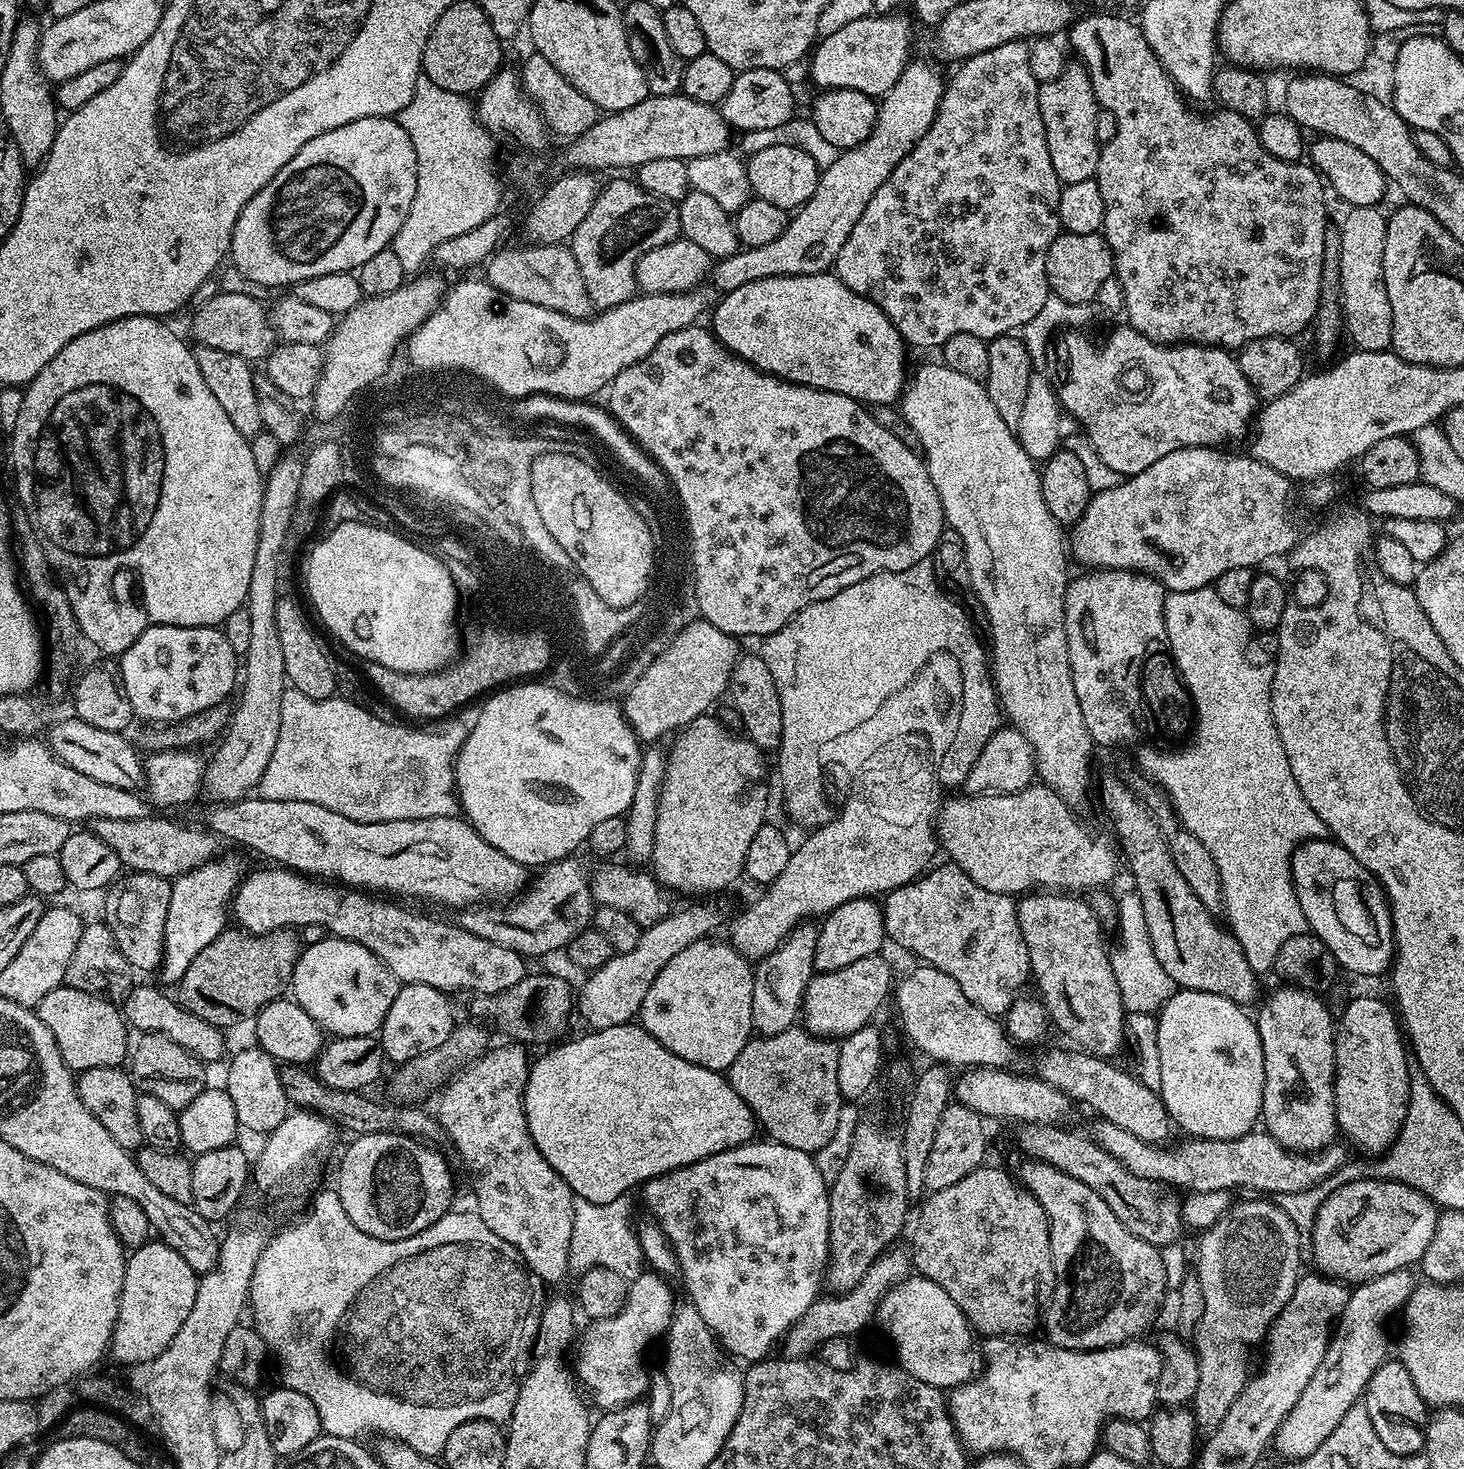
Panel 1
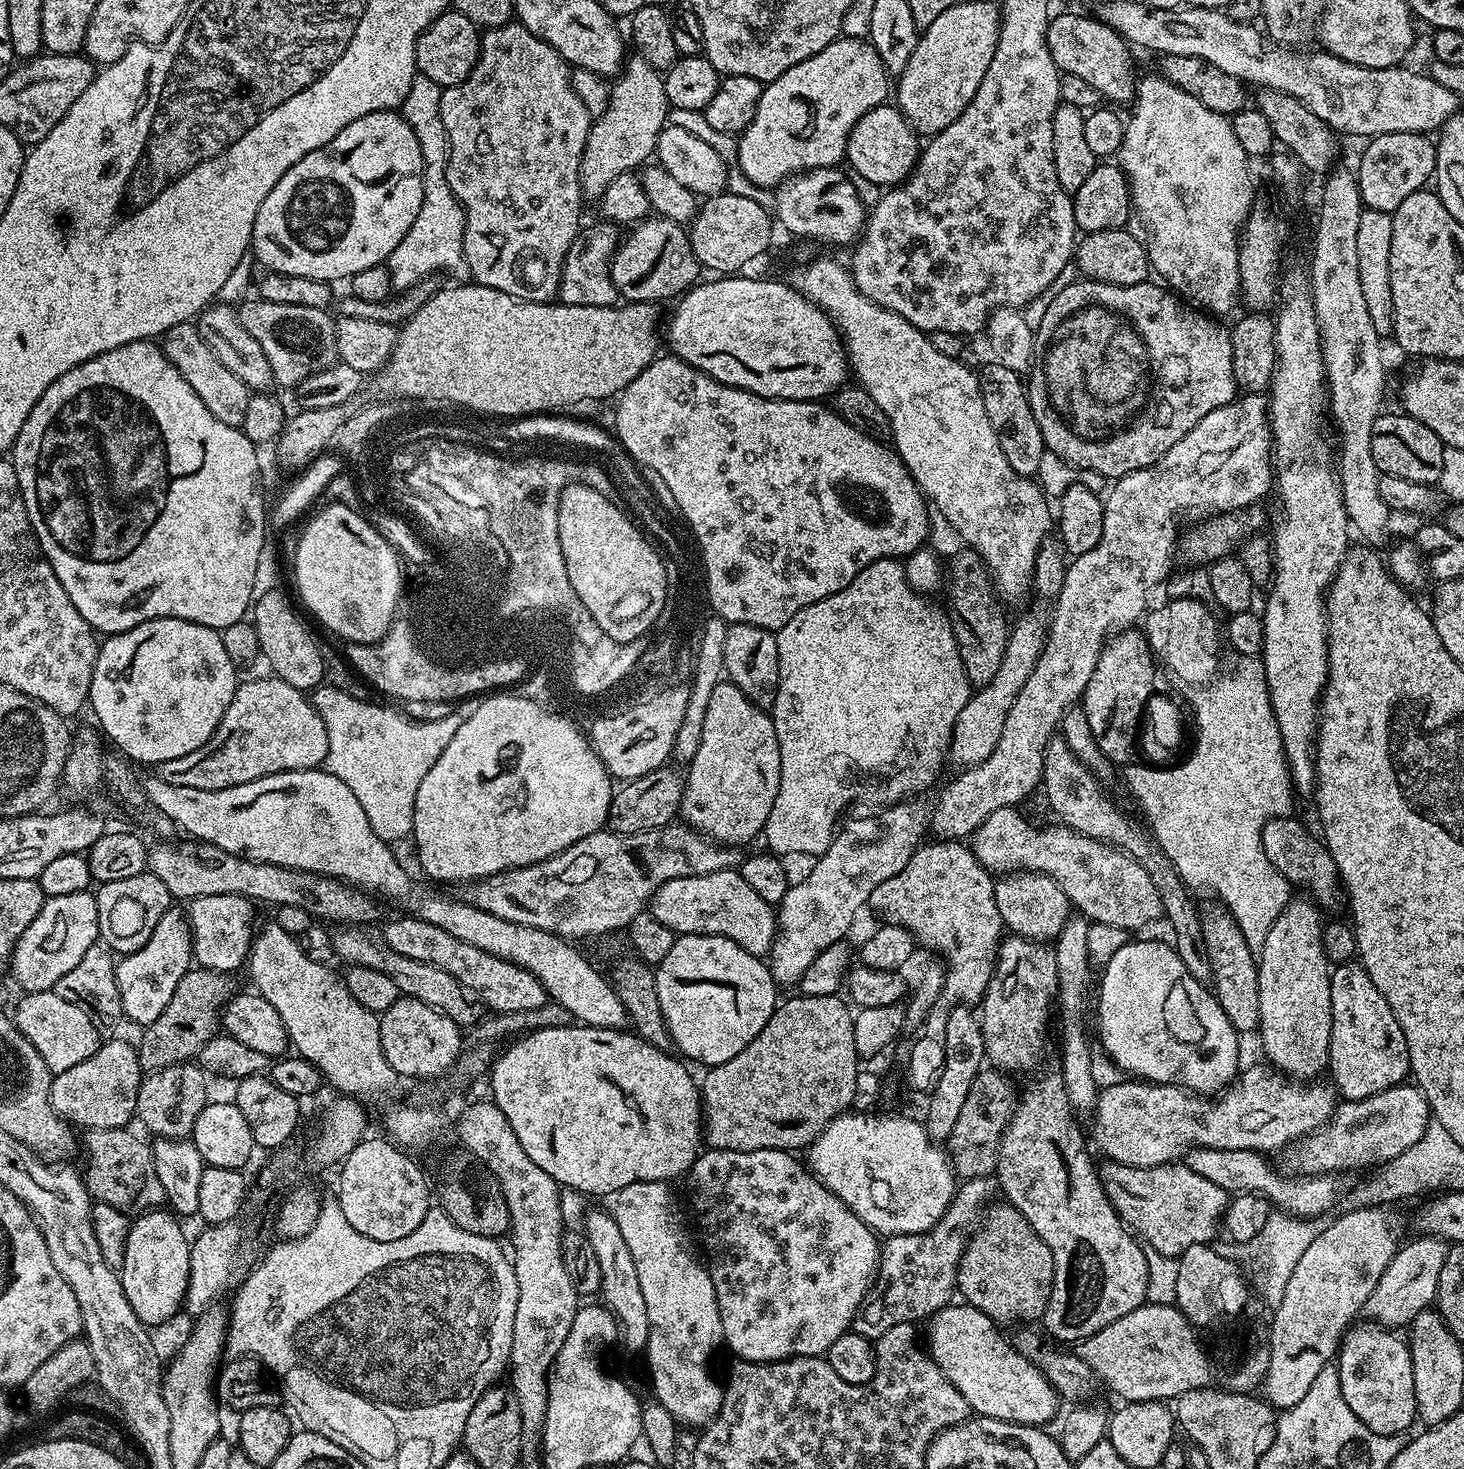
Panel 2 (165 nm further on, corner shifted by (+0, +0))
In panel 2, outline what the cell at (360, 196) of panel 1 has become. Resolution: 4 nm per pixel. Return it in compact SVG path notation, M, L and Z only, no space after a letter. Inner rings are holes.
M399 111L371 112L366 118L350 122L326 146L306 154L278 178L278 186L266 194L266 202L262 202L254 218L251 250L268 272L347 281L358 270L387 261L394 246L406 238L406 230L414 226L414 218L422 210L423 193L424 159L414 130L410 130Z

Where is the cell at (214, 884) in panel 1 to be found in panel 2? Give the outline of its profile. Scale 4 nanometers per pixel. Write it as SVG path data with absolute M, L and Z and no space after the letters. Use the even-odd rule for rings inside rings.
M176 906L169 907L162 918L158 918L158 926L154 926L154 934L137 952L121 955L116 960L116 981L118 994L122 998L122 1010L127 1019L132 1019L139 1026L147 1026L166 1010L166 1002L174 998L174 990L178 982L193 967L192 932L183 911Z

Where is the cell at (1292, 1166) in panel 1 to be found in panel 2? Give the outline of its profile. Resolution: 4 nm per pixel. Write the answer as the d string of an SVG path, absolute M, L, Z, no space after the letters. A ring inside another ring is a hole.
M1412 1082L1396 1084L1390 1090L1382 1090L1370 1098L1344 1100L1337 1103L1335 1112L1323 1128L1296 1141L1294 1147L1287 1153L1288 1164L1292 1167L1289 1169L1305 1176L1326 1176L1341 1174L1340 1172L1346 1171L1347 1168L1358 1168L1362 1164L1376 1166L1381 1162L1398 1158L1402 1150L1410 1150L1410 1146L1414 1146L1414 1142L1418 1142L1422 1134L1426 1134L1429 1123L1430 1113L1426 1098Z

